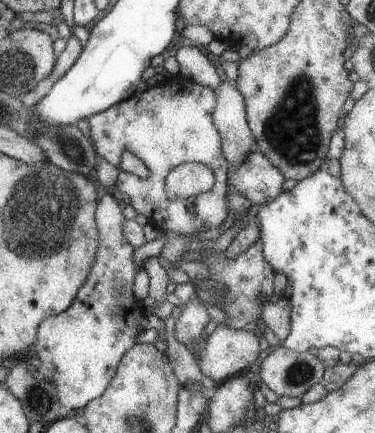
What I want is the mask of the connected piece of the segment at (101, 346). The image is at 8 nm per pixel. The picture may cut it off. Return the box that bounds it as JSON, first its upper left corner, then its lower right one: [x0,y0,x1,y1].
[31,193,144,414]

